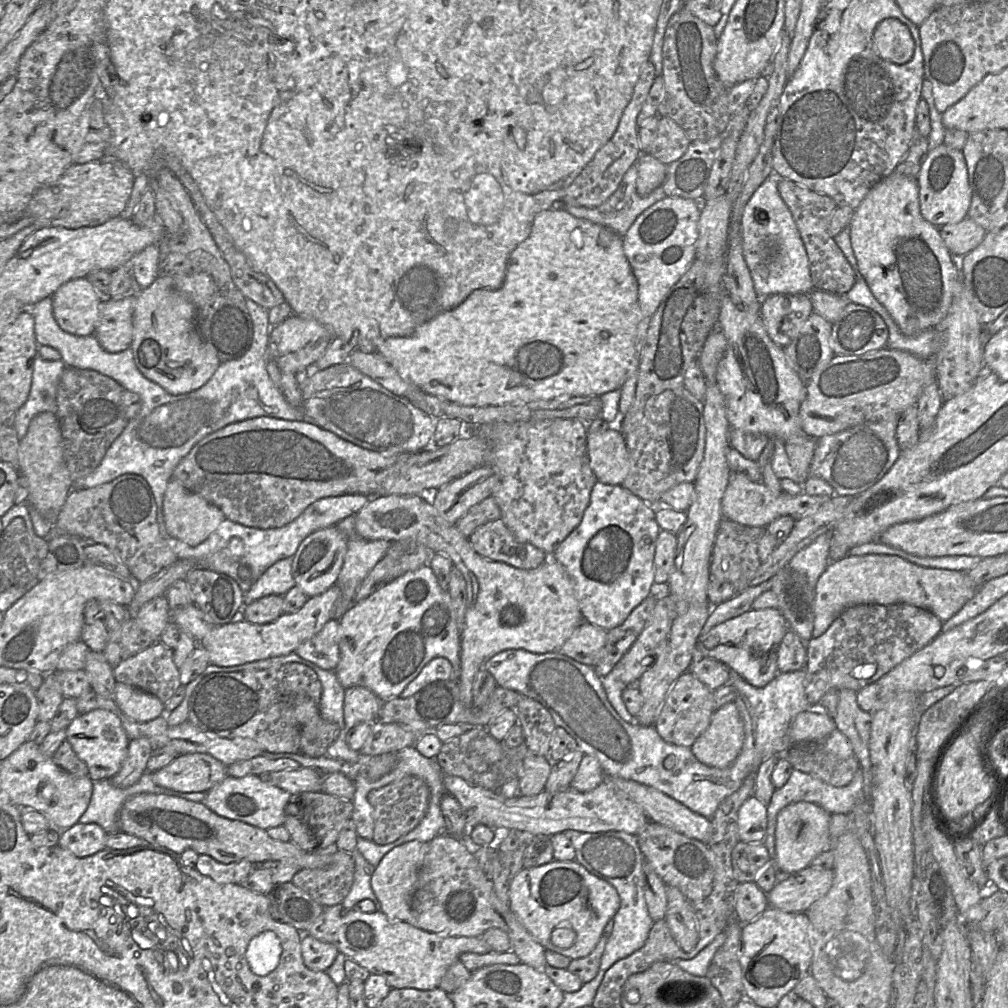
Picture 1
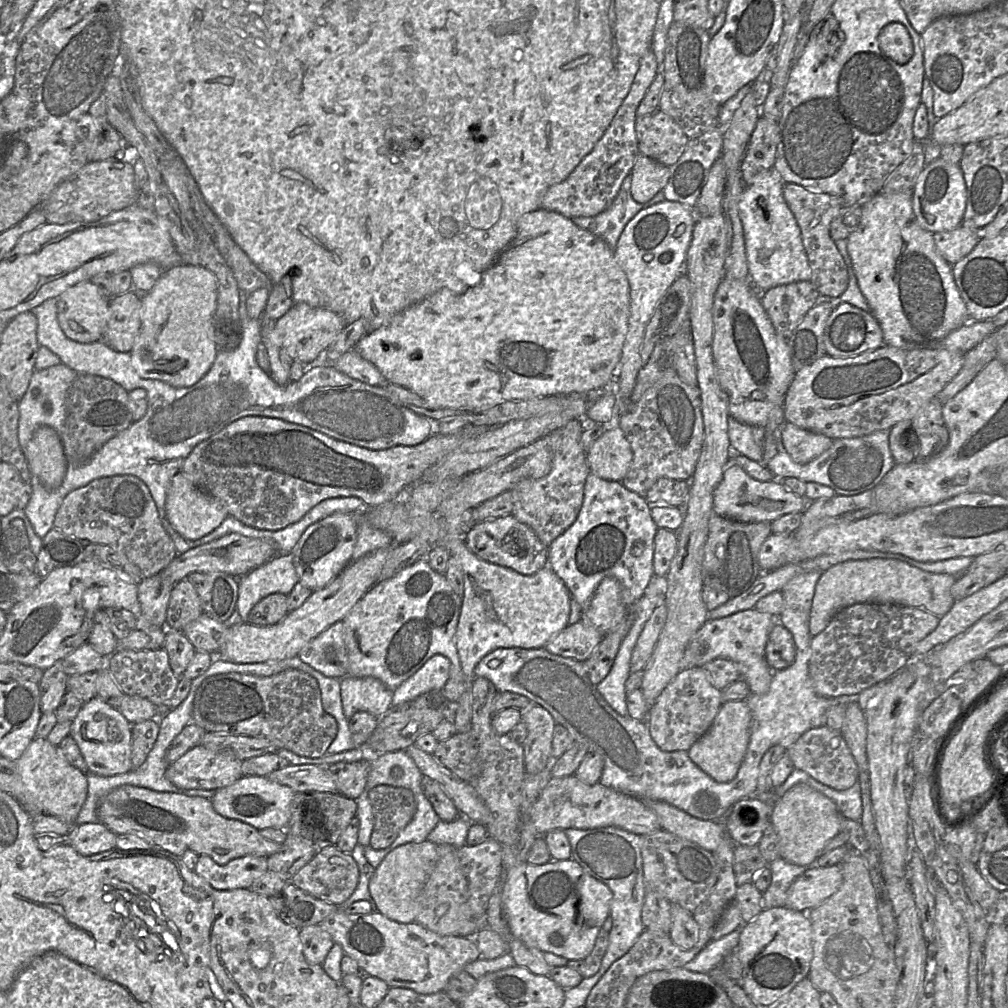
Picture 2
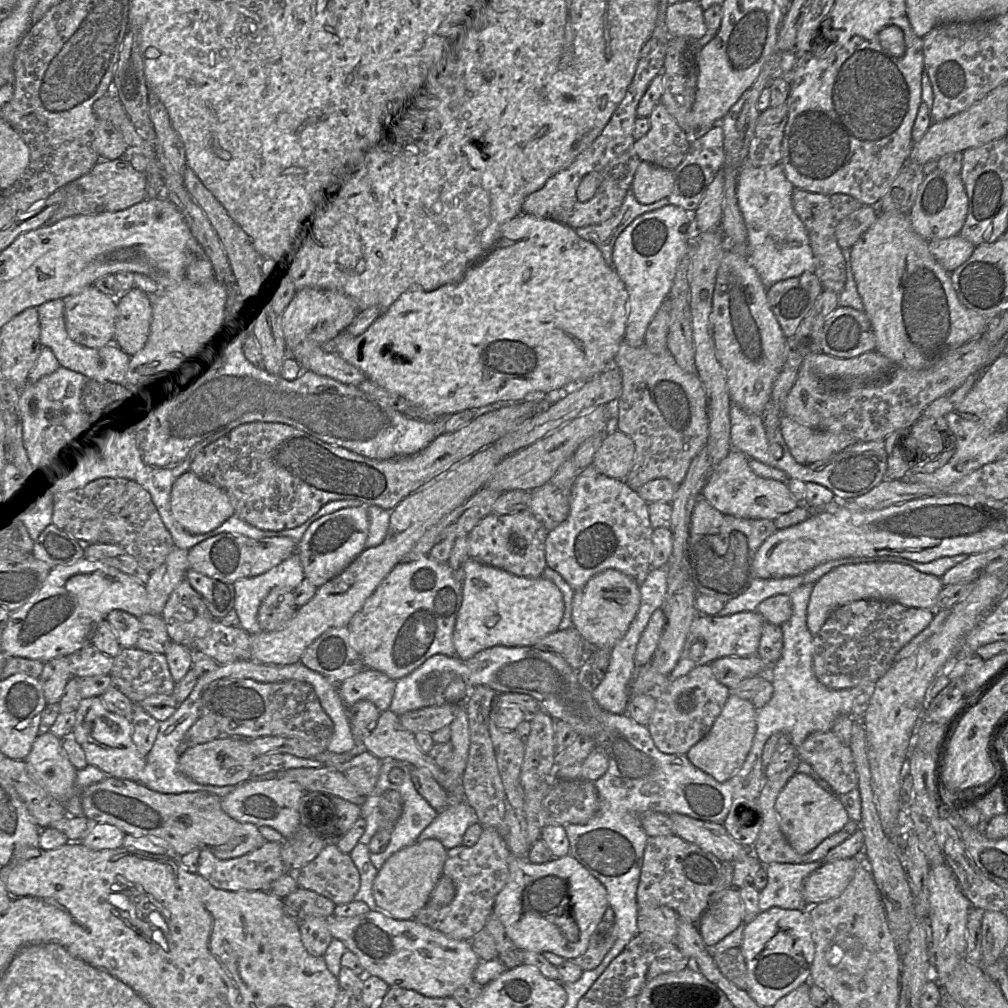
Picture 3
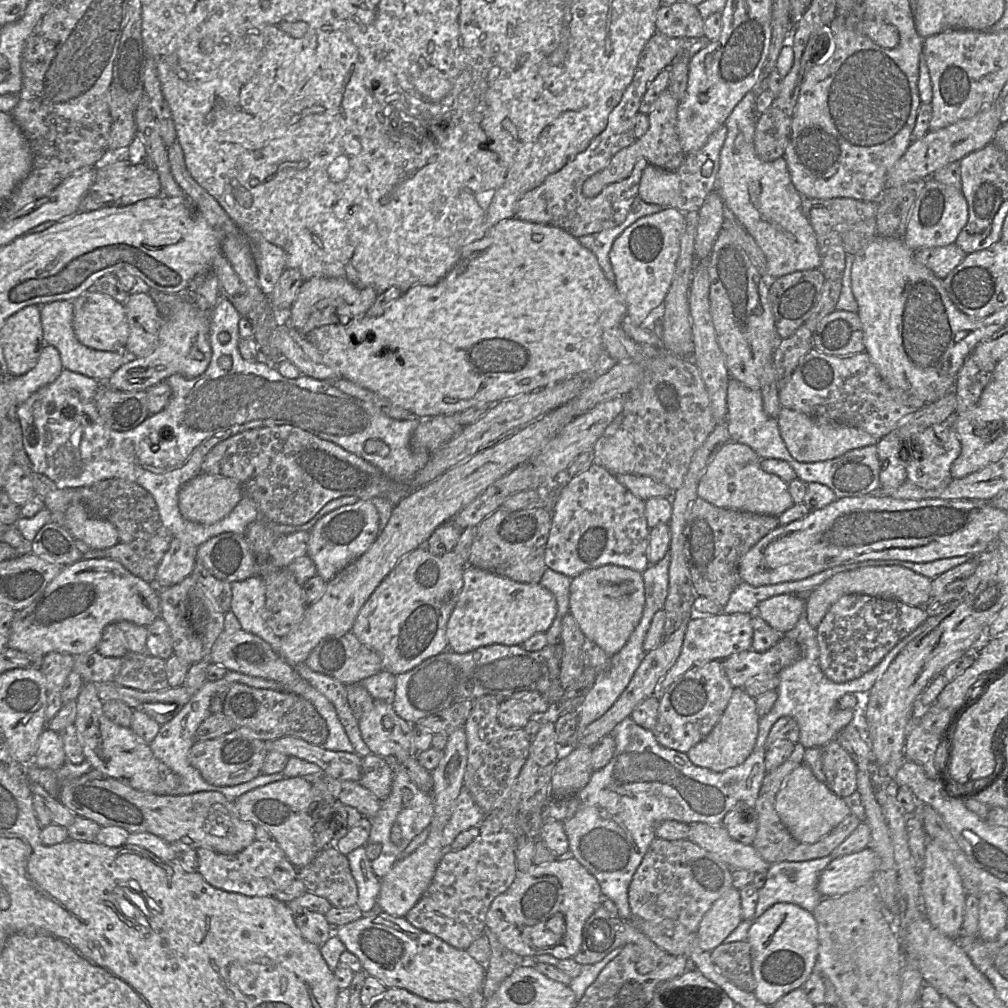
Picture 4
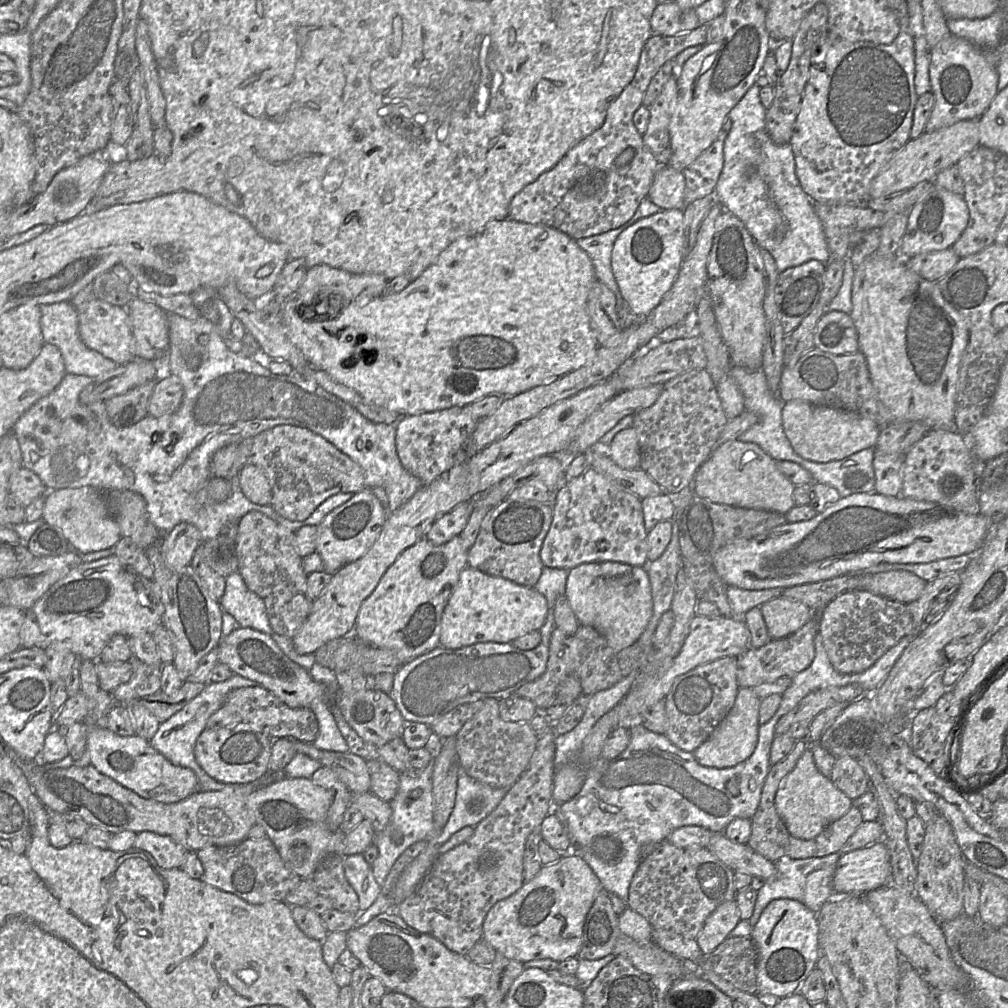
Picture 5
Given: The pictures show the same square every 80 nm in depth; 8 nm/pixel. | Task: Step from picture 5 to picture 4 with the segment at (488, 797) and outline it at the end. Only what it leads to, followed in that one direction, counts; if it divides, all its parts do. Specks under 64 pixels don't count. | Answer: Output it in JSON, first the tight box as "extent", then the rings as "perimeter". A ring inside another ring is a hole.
{"extent":[442,786,485,850],"perimeter":[[[463,786],[456,799],[454,811],[443,829],[442,845],[444,850],[449,850],[461,832],[477,827],[484,817],[485,814],[475,804],[468,789]]]}

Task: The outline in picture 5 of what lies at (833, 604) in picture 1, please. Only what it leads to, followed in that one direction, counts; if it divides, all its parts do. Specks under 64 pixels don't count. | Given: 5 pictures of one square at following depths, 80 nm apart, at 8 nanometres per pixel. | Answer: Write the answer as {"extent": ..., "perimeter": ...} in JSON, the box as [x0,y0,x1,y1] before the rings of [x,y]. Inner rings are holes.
{"extent":[860,571,927,604],"perimeter":[[[888,571],[865,575],[860,579],[860,589],[902,604],[916,600],[927,582],[908,571]]]}

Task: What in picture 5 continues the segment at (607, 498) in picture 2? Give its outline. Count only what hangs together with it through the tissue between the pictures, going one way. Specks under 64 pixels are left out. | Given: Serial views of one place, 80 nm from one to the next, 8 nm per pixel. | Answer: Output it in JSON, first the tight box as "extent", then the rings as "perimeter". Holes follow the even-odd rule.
{"extent":[540,468,648,570],"perimeter":[[[594,468],[561,484],[550,504],[553,517],[540,550],[544,566],[570,570],[585,563],[619,562],[638,567],[648,563],[641,499]]]}

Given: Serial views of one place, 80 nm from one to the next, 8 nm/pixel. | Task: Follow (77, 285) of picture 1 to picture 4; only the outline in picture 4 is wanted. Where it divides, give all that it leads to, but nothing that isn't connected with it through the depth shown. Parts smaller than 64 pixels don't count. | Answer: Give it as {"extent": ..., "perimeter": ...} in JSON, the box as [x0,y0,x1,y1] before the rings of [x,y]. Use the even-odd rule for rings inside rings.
{"extent":[72,289,129,351],"perimeter":[[[89,289],[72,301],[73,329],[81,344],[100,351],[124,351],[129,326],[125,306],[109,295]]]}

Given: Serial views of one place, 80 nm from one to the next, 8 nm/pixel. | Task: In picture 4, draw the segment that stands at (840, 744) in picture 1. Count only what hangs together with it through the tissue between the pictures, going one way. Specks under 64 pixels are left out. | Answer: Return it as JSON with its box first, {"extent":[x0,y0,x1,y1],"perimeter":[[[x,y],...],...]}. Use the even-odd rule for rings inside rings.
{"extent":[822,739,857,798],"perimeter":[[[836,739],[823,746],[822,767],[827,786],[845,798],[857,790],[857,764]]]}

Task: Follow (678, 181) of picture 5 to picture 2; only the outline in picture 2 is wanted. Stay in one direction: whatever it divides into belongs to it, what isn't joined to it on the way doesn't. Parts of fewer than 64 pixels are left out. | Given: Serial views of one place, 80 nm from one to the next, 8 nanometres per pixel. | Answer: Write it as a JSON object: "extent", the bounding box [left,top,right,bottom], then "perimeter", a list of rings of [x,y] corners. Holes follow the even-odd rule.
{"extent":[631,153,670,203],"perimeter":[[[639,153],[631,172],[631,193],[638,203],[650,201],[664,190],[670,177],[668,166]]]}

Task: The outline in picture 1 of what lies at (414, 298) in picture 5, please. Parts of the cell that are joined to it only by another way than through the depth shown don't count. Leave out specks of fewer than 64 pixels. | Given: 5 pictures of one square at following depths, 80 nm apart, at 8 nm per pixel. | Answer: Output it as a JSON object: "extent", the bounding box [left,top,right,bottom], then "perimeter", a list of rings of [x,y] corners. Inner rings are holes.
{"extent":[376,206,640,406],"perimeter":[[[561,206],[541,211],[535,216],[529,237],[510,255],[505,281],[499,290],[473,291],[460,305],[437,315],[420,326],[411,336],[386,339],[378,346],[376,353],[383,356],[402,378],[424,393],[465,406],[500,406],[557,397],[601,396],[620,389],[628,376],[638,371],[636,334],[640,320],[637,280],[623,251],[623,237],[610,228],[572,216]]]}

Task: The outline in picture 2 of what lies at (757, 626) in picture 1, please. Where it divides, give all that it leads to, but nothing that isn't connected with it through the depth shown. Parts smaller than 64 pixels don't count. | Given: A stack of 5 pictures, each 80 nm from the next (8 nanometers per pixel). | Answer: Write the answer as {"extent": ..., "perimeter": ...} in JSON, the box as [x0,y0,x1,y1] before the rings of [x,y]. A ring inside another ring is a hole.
{"extent":[683,609,778,695],"perimeter":[[[749,609],[720,619],[707,621],[691,637],[683,656],[683,669],[702,667],[717,658],[729,659],[739,665],[752,694],[763,695],[768,692],[772,681],[772,669],[765,659],[765,646],[768,635],[778,622],[771,614]]]}

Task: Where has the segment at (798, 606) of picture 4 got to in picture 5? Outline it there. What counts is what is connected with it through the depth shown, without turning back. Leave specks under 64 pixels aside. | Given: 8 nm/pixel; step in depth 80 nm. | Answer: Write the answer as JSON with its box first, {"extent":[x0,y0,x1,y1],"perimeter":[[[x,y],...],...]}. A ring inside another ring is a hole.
{"extent":[760,597,813,640],"perimeter":[[[784,597],[762,604],[760,611],[772,640],[794,634],[813,618],[813,612],[803,603]]]}

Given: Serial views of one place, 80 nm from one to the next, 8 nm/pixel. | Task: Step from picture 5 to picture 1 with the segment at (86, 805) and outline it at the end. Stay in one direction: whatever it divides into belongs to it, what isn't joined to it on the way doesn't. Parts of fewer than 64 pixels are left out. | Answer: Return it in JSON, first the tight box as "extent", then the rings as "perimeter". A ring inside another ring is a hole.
{"extent":[118,793,333,869],"perimeter":[[[151,793],[134,795],[123,804],[118,824],[119,831],[135,835],[148,844],[166,848],[178,855],[192,849],[198,855],[209,855],[223,864],[242,860],[255,865],[265,861],[282,861],[284,864],[297,864],[301,869],[319,869],[333,862],[332,849],[305,851],[291,840],[274,840],[264,829],[221,817],[203,802],[193,802],[178,796]]]}

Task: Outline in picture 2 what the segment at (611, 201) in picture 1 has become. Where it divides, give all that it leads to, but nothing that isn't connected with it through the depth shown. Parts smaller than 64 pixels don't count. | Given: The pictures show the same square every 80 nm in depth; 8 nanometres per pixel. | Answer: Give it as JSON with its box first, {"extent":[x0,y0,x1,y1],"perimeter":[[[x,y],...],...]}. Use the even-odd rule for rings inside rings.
{"extent":[572,175,666,252],"perimeter":[[[628,175],[609,208],[593,217],[572,218],[576,226],[601,238],[614,252],[627,223],[640,211],[666,200],[664,192],[657,193],[646,203],[636,202],[631,193],[632,176]]]}

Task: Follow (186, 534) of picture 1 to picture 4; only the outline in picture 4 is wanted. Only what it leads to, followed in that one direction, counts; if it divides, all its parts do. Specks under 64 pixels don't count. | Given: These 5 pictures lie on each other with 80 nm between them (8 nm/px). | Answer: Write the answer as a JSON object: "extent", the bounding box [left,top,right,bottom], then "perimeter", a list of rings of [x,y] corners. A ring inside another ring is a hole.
{"extent":[178,473,242,525],"perimeter":[[[200,473],[181,487],[178,506],[186,520],[209,525],[227,516],[242,497],[236,480]]]}

